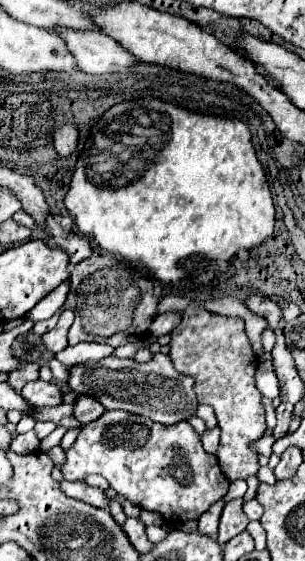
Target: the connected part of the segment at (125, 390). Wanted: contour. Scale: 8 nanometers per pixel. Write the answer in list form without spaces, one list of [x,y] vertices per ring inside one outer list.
[[[155,353],[151,361],[137,363],[133,359],[119,359],[109,355],[101,361],[79,363],[69,367],[67,387],[79,395],[93,395],[105,409],[123,409],[127,413],[143,415],[163,425],[175,425],[187,421],[197,409],[197,395],[193,391],[195,381],[175,371],[169,355]]]

